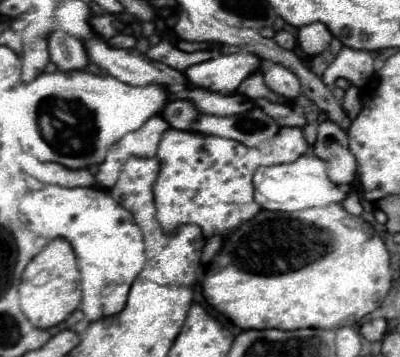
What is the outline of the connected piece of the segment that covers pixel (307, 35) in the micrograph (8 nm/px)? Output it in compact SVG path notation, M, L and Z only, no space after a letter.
M315 22L315 24L307 24L299 30L299 46L303 48L305 54L309 56L317 56L321 52L325 52L329 48L329 42L331 42L331 32L325 24L321 22Z

